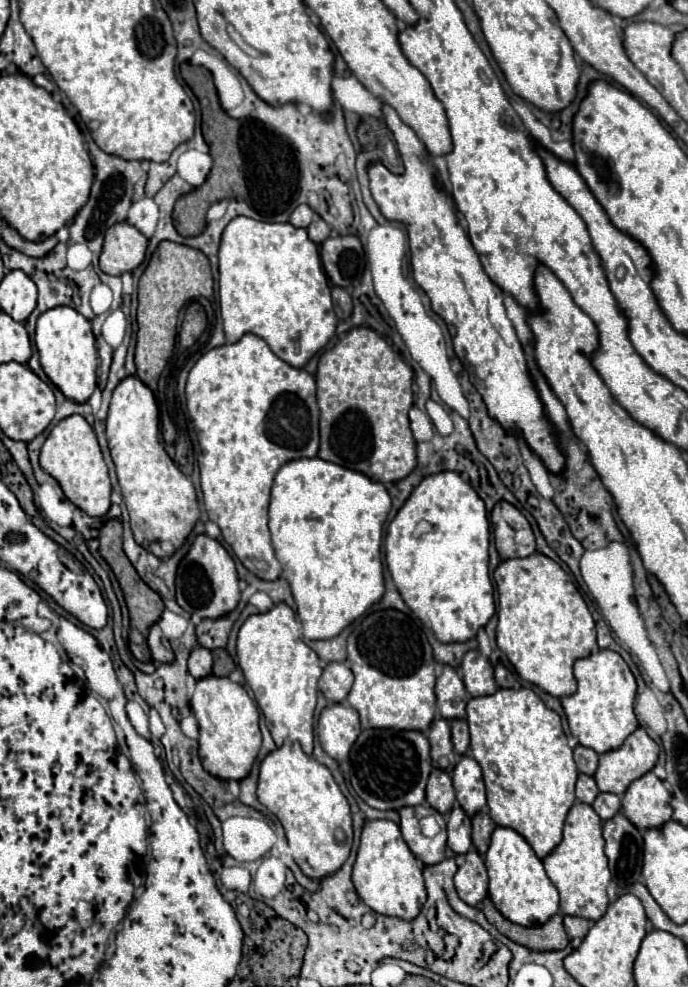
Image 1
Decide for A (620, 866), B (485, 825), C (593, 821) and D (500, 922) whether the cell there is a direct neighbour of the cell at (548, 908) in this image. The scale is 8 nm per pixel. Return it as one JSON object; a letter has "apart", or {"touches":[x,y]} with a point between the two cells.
{"A":"apart","B":{"touches":[489,840]},"C":{"touches":[553,884]},"D":{"touches":[516,922]}}

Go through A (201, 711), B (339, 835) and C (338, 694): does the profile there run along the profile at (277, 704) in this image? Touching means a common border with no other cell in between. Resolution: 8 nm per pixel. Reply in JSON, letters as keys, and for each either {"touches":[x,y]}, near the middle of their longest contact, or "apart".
{"A":{"touches":[252,697]},"B":{"touches":[299,744]},"C":{"touches":[319,679]}}

